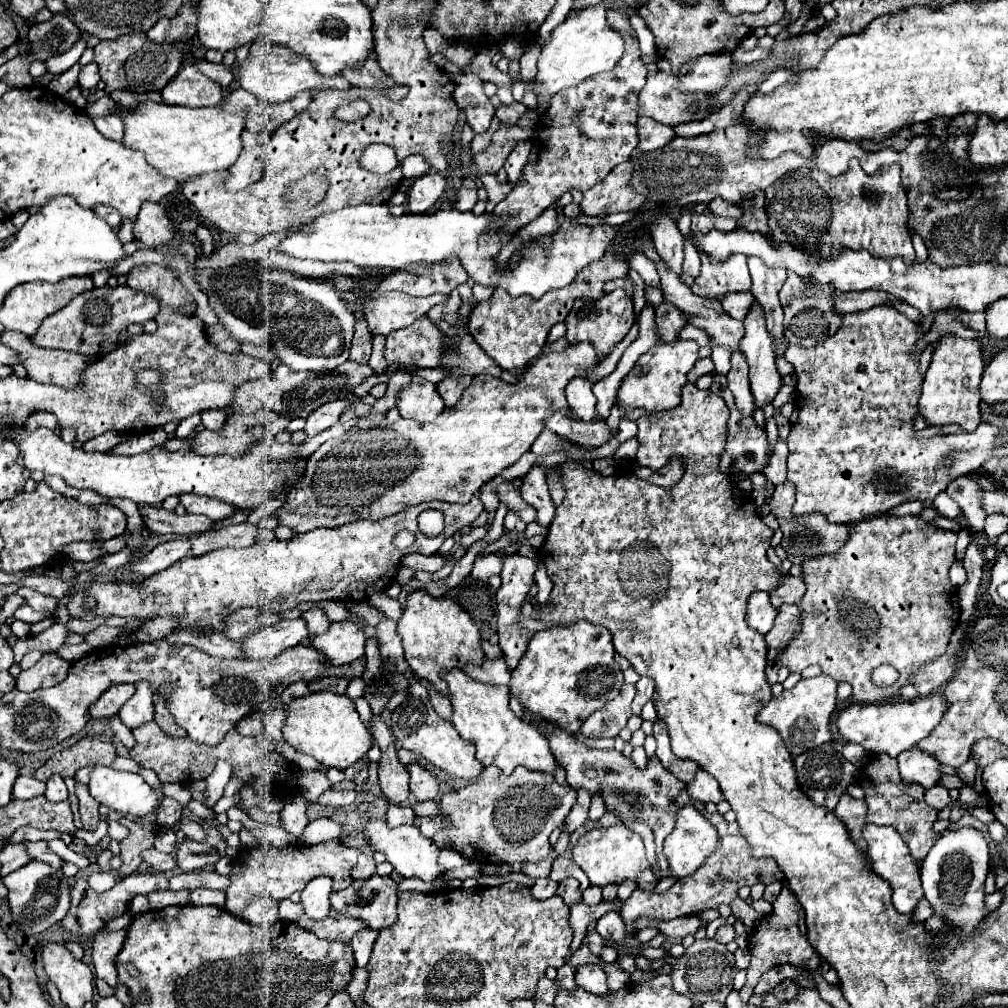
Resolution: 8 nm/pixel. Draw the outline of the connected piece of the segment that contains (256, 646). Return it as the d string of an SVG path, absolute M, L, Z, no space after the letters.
M284 619L272 627L264 627L250 635L244 643L246 657L250 659L272 659L282 651L296 647L304 637L308 637L308 627L304 619Z

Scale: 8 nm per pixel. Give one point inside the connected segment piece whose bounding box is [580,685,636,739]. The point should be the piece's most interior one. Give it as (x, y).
(610, 720)

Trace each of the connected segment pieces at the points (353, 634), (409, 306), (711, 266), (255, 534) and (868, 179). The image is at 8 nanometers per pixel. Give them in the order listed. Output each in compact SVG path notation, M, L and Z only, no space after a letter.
M340 621L340 623L330 623L326 633L314 635L310 645L324 655L324 661L328 665L340 667L364 655L366 637L358 623Z
M392 291L376 297L374 301L368 301L364 305L364 315L368 321L368 329L372 333L390 335L392 331L412 325L420 315L426 313L424 309L438 305L440 301L446 301L446 297L432 295L424 299L424 297L410 297L406 293Z
M732 255L728 263L712 263L702 257L702 271L692 285L692 293L718 299L732 291L750 291L750 273L744 255Z
M248 521L238 525L218 527L214 531L190 537L192 543L192 555L204 555L208 551L216 551L222 547L232 547L242 549L250 547L260 539L260 529L258 525L252 525Z
M852 159L848 171L840 177L830 177L818 169L794 169L768 187L764 197L768 227L778 243L796 243L796 247L808 247L808 251L836 251L836 247L866 249L876 257L904 257L906 263L912 263L916 257L906 227L908 197L902 187L900 165L866 175L860 163Z

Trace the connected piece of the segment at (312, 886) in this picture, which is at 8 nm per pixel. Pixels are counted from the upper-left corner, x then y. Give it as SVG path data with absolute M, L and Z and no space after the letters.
M316 877L312 879L306 889L302 891L302 905L308 917L324 919L330 913L330 891L332 891L332 877Z

